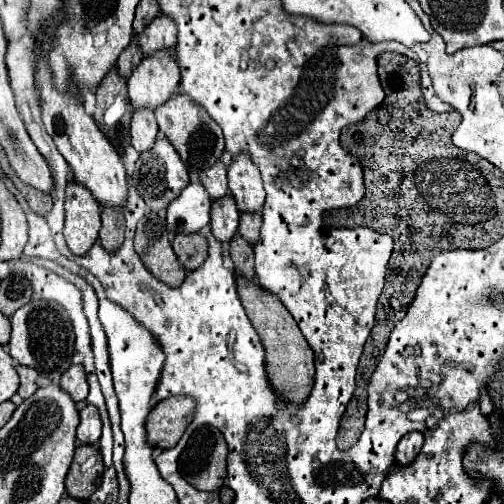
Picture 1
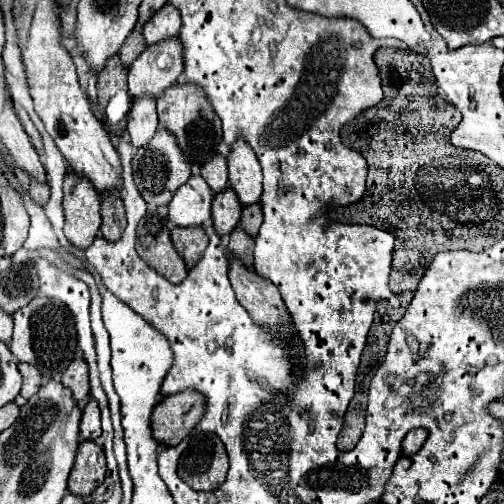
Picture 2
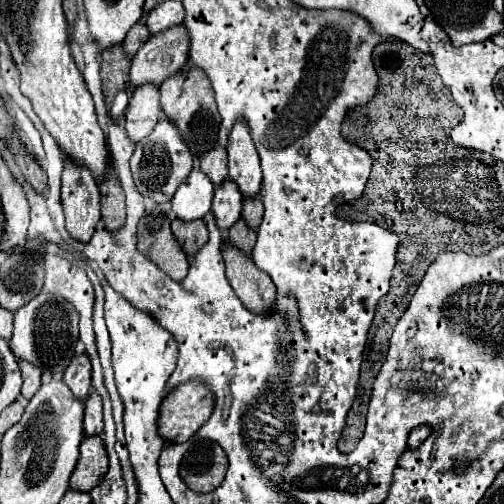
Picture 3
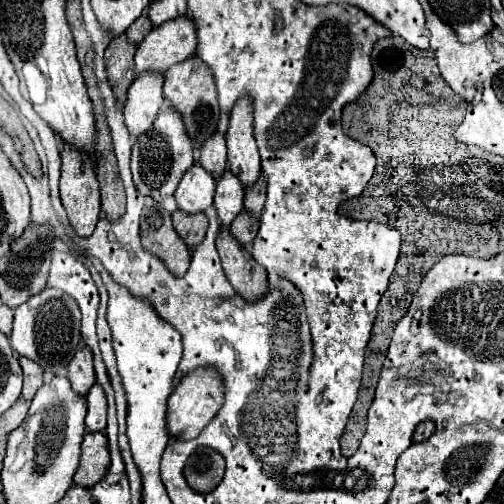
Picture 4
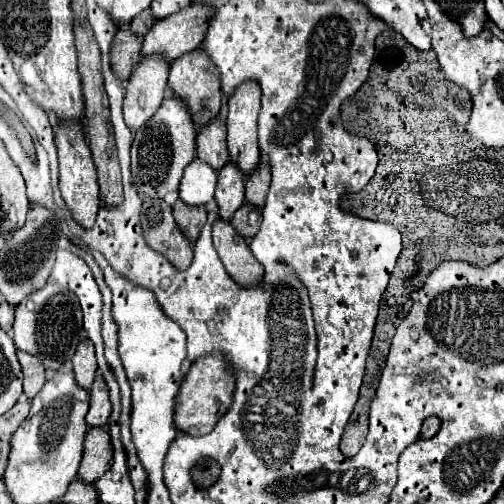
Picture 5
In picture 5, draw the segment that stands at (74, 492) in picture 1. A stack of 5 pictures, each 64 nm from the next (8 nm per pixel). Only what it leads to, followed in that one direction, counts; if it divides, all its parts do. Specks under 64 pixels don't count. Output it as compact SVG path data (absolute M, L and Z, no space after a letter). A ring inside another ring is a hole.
M104 428L88 430L78 478L88 484L94 484L110 468L110 464L112 464L112 446L108 430Z

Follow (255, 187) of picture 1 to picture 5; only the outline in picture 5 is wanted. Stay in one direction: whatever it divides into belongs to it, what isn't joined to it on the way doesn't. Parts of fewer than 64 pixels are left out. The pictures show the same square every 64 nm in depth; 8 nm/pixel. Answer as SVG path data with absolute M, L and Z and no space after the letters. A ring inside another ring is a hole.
M246 82L236 88L228 100L228 152L230 162L250 176L258 162L260 150L256 140L256 120L260 112L260 88L256 82Z

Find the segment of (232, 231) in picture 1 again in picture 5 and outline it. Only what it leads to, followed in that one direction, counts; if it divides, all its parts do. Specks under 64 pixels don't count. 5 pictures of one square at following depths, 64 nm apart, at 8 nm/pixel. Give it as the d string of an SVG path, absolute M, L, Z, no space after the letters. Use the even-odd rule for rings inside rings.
M226 164L220 170L214 198L222 220L230 220L234 212L244 204L244 176L234 164Z

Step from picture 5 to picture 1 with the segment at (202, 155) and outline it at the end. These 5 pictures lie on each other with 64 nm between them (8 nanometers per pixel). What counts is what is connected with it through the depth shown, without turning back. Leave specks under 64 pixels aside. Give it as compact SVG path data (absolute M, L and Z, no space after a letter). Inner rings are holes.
M216 162L210 170L204 170L200 174L200 184L208 190L212 200L220 200L228 194L228 180L226 180L226 168L222 162Z

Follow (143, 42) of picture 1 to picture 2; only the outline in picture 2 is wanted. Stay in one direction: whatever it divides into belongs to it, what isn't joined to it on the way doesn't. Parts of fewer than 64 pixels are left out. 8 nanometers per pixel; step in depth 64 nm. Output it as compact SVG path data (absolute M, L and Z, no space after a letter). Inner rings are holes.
M164 6L162 10L158 10L142 28L144 32L144 40L146 46L152 46L160 40L168 40L168 38L176 38L180 32L180 14L176 8L172 6Z

